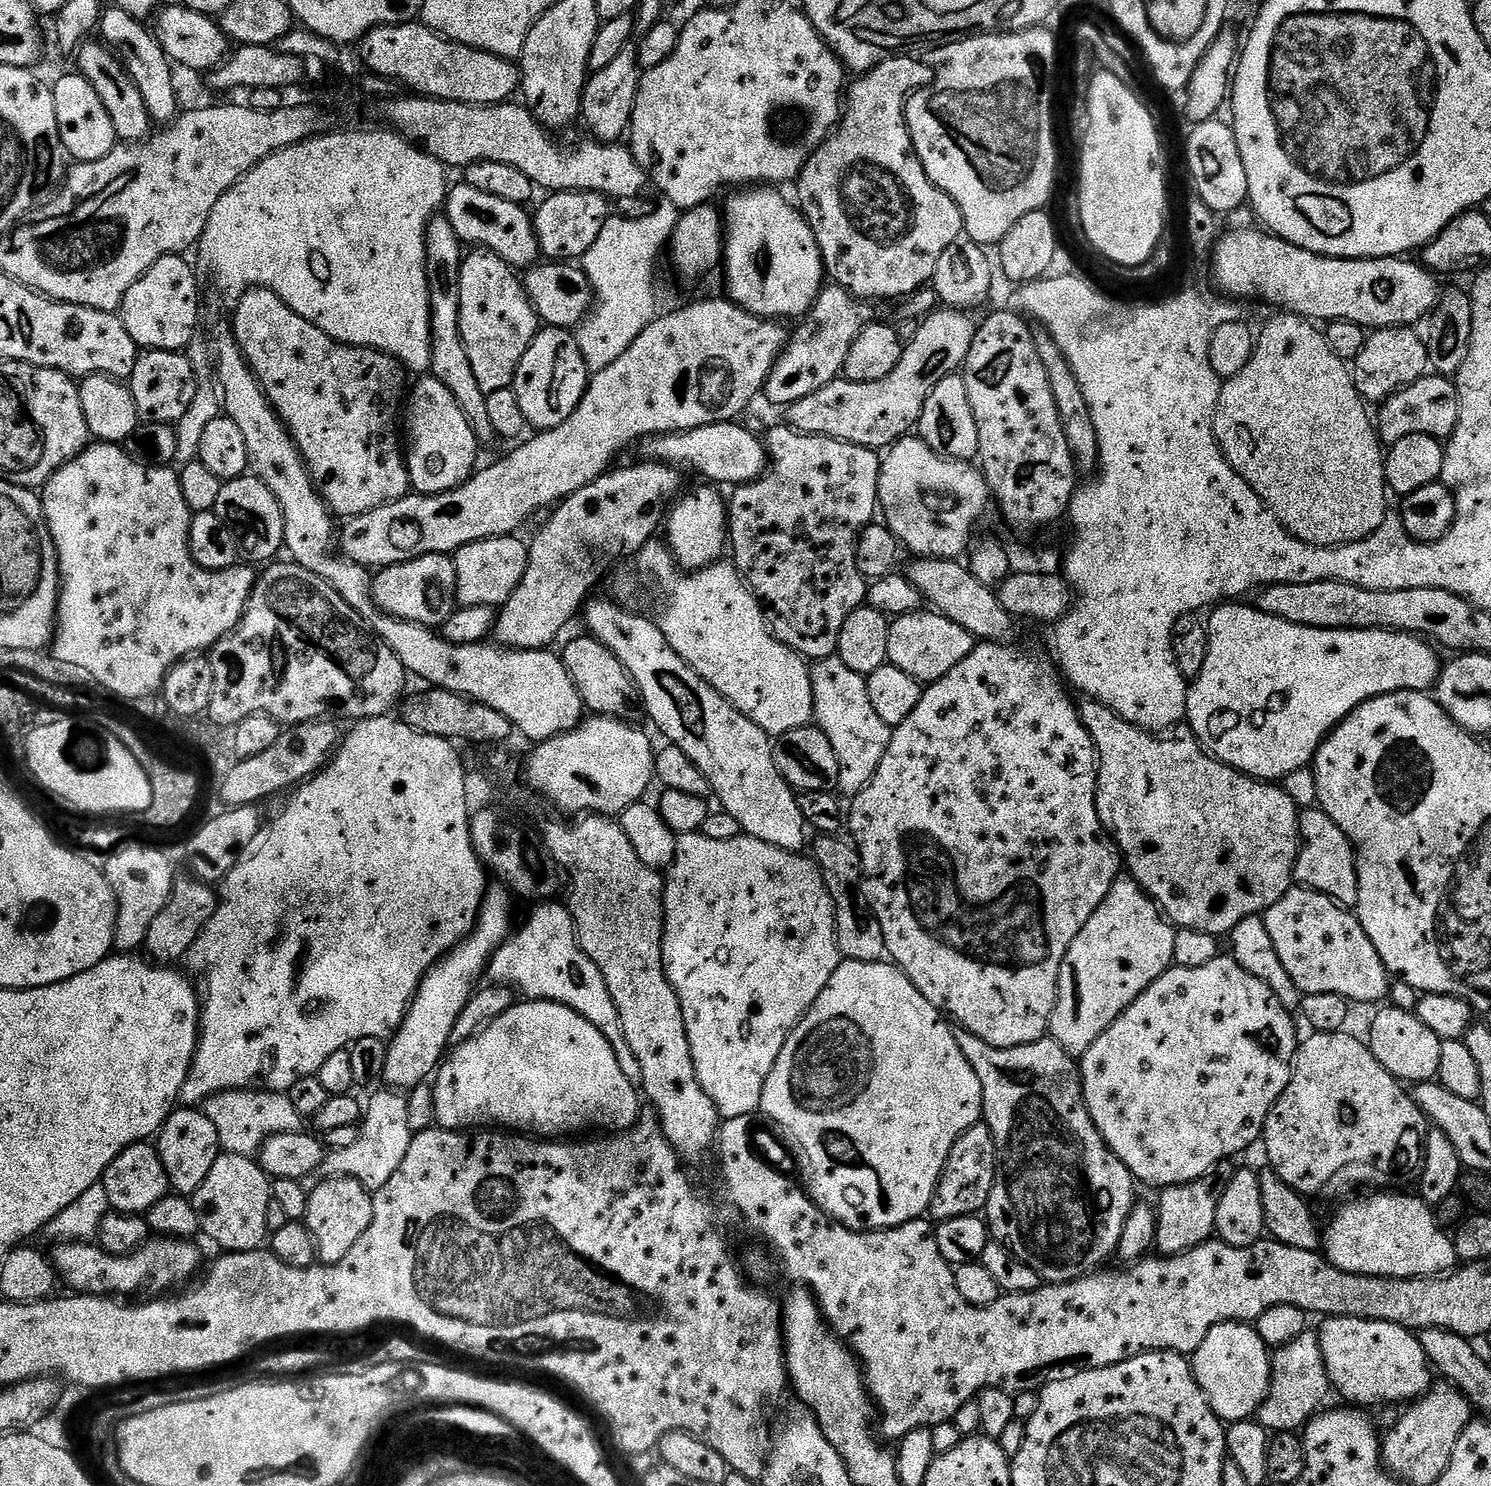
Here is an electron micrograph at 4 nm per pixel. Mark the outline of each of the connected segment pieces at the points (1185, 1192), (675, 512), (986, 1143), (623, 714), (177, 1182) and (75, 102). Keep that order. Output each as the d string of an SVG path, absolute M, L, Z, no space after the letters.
M1223 1160L1207 1172L1202 1178L1185 1184L1175 1184L1159 1193L1160 1204L1156 1209L1156 1242L1155 1251L1162 1256L1180 1256L1194 1246L1205 1244L1213 1239L1218 1218L1218 1202L1230 1182L1234 1171L1232 1160Z
M704 487L708 488L696 488L689 496L681 495L671 505L666 516L666 543L672 555L676 557L677 564L684 570L695 570L715 564L725 555L726 545L730 540L725 497L720 497L715 487Z
M983 1122L970 1126L970 1130L966 1130L966 1134L958 1138L958 1142L954 1142L954 1150L950 1150L950 1158L932 1199L931 1219L939 1222L983 1213L988 1207L990 1190L996 1181L996 1166L994 1134Z
M581 634L577 640L572 640L565 646L562 659L589 713L612 716L615 720L629 722L645 719L646 713L644 705L640 702L640 692L630 678L626 666L622 666L622 662L618 662L618 658L614 658L614 654L606 650L606 646L602 646L602 642L590 635Z
M180 1106L168 1115L168 1121L163 1124L158 1133L158 1151L162 1158L162 1166L168 1175L168 1183L173 1193L181 1196L192 1197L198 1190L198 1186L202 1186L202 1182L206 1182L206 1174L210 1174L210 1166L214 1166L214 1162L220 1157L221 1147L218 1132L207 1114L196 1106Z
M79 74L64 76L57 84L51 85L54 94L54 114L58 118L60 131L59 143L73 157L73 161L85 164L98 162L98 158L106 158L117 146L114 122L110 122L110 114L106 114L106 106L102 106L102 98L94 91L94 86L86 82Z

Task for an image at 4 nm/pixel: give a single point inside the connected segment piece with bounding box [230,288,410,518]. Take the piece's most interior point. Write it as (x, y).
(340, 403)

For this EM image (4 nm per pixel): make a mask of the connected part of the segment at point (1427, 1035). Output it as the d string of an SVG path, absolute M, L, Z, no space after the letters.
M1393 1006L1381 1007L1370 1033L1368 1049L1386 1066L1386 1070L1394 1079L1408 1086L1426 1084L1438 1077L1438 1061L1442 1058L1442 1046L1438 1034L1429 1030L1415 1011L1407 1012Z

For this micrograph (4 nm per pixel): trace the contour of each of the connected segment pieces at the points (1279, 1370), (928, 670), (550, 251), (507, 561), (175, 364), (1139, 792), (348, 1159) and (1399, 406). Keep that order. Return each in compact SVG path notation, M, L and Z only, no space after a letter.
M1315 1331L1304 1332L1294 1342L1275 1349L1271 1353L1272 1381L1268 1397L1262 1402L1258 1413L1260 1425L1269 1433L1299 1433L1304 1425L1325 1407L1324 1399L1330 1393L1328 1371L1322 1358L1322 1346Z
M935 610L911 612L905 616L897 616L888 625L890 642L888 643L888 663L898 670L906 670L921 685L932 684L938 678L950 674L966 654L974 647L974 638L958 622L940 615Z
M554 192L551 193L550 199L544 200L540 204L540 209L535 209L534 223L536 226L536 237L541 253L552 262L576 262L594 246L598 239L598 234L602 231L602 226L606 226L610 215L610 201L607 196L599 196L596 192Z
M519 535L495 536L478 542L470 542L454 553L456 562L457 605L490 606L499 609L518 590L522 574L526 574L528 544L520 541Z
M144 350L137 355L136 365L130 377L130 387L134 406L145 424L177 425L190 410L194 394L198 387L198 377L192 368L192 362L184 352L154 352Z
M1088 700L1079 705L1080 720L1086 726L1090 738L1096 747L1098 767L1096 770L1096 809L1104 830L1114 841L1121 857L1123 867L1131 879L1137 880L1140 887L1160 906L1160 911L1168 917L1176 928L1186 930L1202 930L1217 938L1227 937L1242 922L1242 918L1250 918L1267 912L1278 898L1286 895L1294 884L1296 871L1296 853L1300 851L1300 812L1298 806L1286 794L1283 787L1276 782L1253 780L1229 764L1213 758L1203 744L1192 735L1192 729L1180 726L1171 734L1160 735L1149 732L1147 728L1139 728L1126 722L1114 710L1102 706L1097 700Z
M383 1090L366 1104L366 1119L360 1128L360 1142L353 1148L335 1149L335 1175L349 1176L360 1180L364 1187L375 1190L390 1182L394 1170L402 1166L402 1158L406 1158L406 1150L410 1150L410 1142L414 1135L412 1116L408 1113L407 1095L396 1090Z
M1425 374L1410 386L1399 388L1393 396L1379 405L1378 435L1380 443L1391 446L1406 434L1426 434L1437 438L1447 438L1454 434L1460 417L1460 399L1456 393L1456 385L1449 377Z

